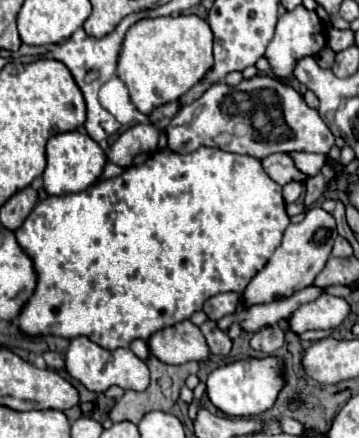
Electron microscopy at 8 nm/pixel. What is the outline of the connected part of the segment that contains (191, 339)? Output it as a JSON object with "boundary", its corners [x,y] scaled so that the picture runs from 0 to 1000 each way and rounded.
{"boundary":[[[532,733],[454,747],[454,756],[437,756],[421,774],[409,774],[409,788],[421,811],[471,833],[571,824],[582,811],[565,760]]]}

